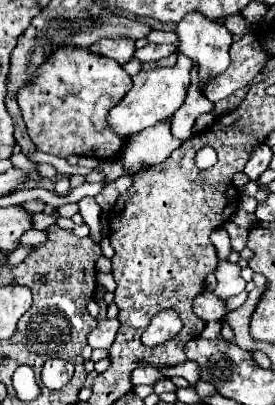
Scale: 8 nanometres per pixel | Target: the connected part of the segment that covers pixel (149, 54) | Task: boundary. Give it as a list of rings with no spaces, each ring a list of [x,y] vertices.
[[[173,43],[145,45],[143,49],[137,49],[137,51],[135,51],[135,57],[137,57],[139,61],[145,63],[145,61],[157,61],[157,59],[163,59],[163,57],[175,53],[175,51],[177,51],[177,45],[173,45]]]

